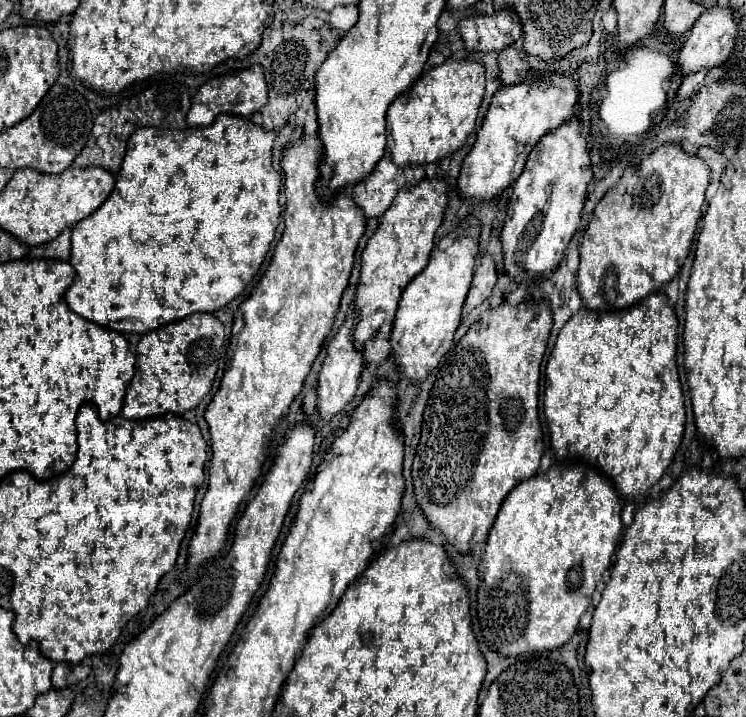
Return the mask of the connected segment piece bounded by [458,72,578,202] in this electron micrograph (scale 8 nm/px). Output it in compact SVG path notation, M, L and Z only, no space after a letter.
M552 72L542 78L526 78L518 84L502 86L494 92L482 128L476 134L476 142L464 158L458 190L466 202L492 200L494 194L502 194L522 172L526 156L538 144L538 140L568 122L574 116L578 102L578 88L574 78Z

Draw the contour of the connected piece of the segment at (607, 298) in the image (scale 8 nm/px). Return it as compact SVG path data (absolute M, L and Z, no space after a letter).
M676 142L658 146L642 162L626 168L618 184L610 188L594 208L592 220L582 238L578 290L586 308L596 312L628 308L638 300L646 298L648 294L662 290L662 286L678 274L692 246L708 182L710 182L708 164L696 154L682 150L682 146Z

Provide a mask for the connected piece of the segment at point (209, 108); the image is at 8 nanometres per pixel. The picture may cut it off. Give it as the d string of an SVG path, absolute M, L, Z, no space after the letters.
M252 66L234 76L220 76L200 86L196 96L192 98L192 108L186 120L188 120L188 126L204 128L204 126L210 126L218 114L234 114L234 116L250 118L254 112L264 108L266 102L268 102L268 88L264 82L264 70L260 66L258 68Z

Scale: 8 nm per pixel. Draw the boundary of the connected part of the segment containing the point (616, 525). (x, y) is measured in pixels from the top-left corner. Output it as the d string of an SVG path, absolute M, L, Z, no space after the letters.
M570 464L570 466L558 466L558 468L548 468L546 474L536 474L530 480L522 480L502 502L502 508L496 516L496 522L492 526L492 530L488 532L488 540L486 540L486 548L484 548L484 556L478 568L480 574L480 588L478 588L478 620L480 620L480 630L482 636L488 640L490 648L504 654L504 656L518 656L524 652L544 652L544 650L554 650L564 646L576 632L576 626L580 622L580 616L584 614L584 610L590 606L592 602L592 594L596 584L602 580L604 570L610 566L612 562L612 554L616 548L616 538L622 532L622 520L620 520L620 512L622 512L622 498L618 496L614 484L596 468L588 466L588 464Z

